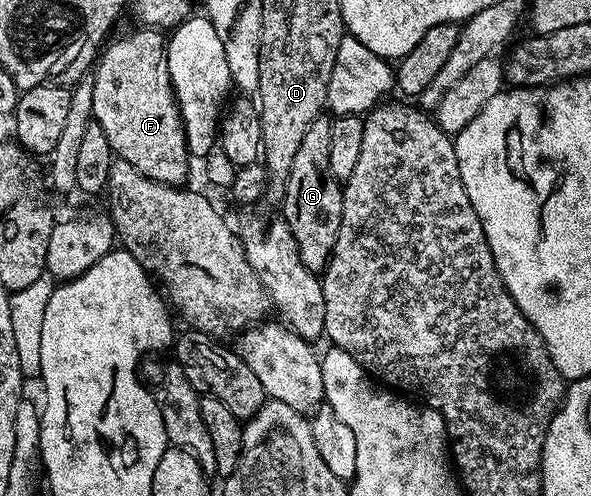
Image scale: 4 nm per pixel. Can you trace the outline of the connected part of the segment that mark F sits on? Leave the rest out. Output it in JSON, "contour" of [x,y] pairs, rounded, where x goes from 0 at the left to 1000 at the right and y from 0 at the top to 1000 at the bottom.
{"contour":[[[228,52],[223,65],[198,75],[186,89],[188,83],[169,103],[157,137],[154,230],[159,248],[178,262],[178,278],[184,278],[184,294],[200,321],[218,327],[218,335],[245,351],[245,359],[291,375],[308,373],[316,355],[320,308],[303,218],[289,218],[289,208],[296,204],[296,183],[289,171],[277,67],[266,56]]]}

